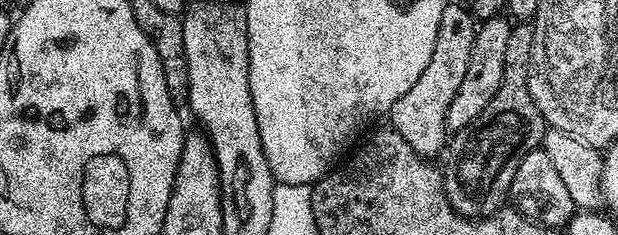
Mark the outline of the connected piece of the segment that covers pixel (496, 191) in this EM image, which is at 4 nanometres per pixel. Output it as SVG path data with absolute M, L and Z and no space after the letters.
M518 21L513 26L510 39L507 40L507 60L503 68L505 79L499 92L495 92L491 104L487 104L487 108L483 108L483 112L470 126L456 131L448 139L449 164L443 170L445 191L451 208L455 208L455 212L459 212L465 218L486 218L508 203L511 180L515 180L515 172L519 168L523 156L527 156L527 152L538 149L545 141L547 127L539 108L535 108L535 100L531 100L529 91L529 57L534 44L535 32L532 21Z

